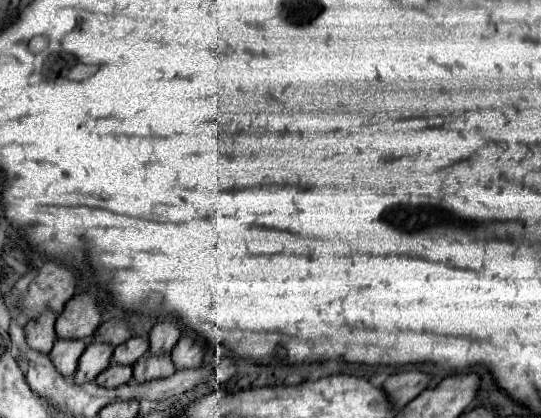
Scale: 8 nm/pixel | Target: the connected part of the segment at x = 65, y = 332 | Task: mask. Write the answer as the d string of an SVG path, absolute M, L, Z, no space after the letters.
M78 294L66 302L64 312L56 318L56 338L84 340L90 338L100 324L102 310L90 294Z

